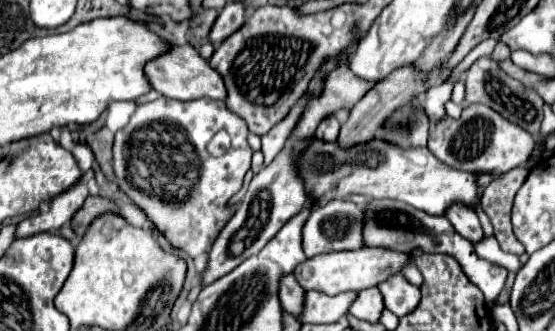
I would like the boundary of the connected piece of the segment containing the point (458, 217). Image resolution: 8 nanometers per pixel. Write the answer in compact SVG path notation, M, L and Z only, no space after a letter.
M452 203L448 209L446 209L446 219L454 225L454 229L466 237L468 241L478 241L484 237L482 233L482 227L480 227L480 221L476 217L476 213L472 211L472 207L464 205L464 203Z

